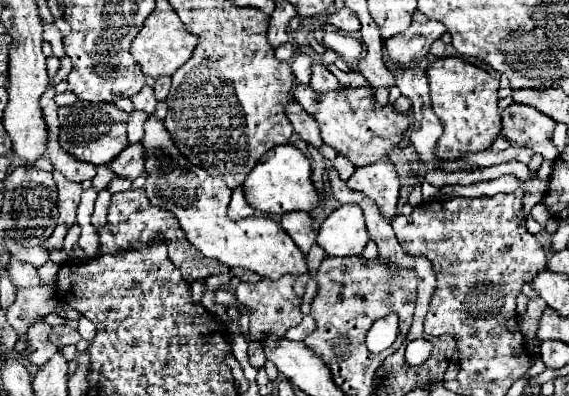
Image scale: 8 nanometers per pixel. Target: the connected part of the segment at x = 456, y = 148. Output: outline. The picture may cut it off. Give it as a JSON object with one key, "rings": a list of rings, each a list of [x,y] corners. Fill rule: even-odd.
{"rings":[[[437,57],[427,69],[427,77],[433,111],[443,123],[443,135],[435,149],[437,157],[453,161],[465,153],[489,149],[501,131],[501,115],[497,107],[499,81],[461,57]]]}

